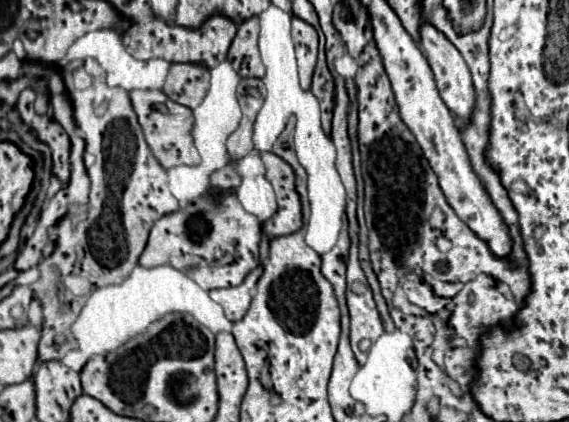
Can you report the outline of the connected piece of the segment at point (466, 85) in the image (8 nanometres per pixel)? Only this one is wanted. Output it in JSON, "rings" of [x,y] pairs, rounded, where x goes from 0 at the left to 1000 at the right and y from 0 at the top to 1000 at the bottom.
{"rings":[[[742,59],[742,64],[738,64],[738,83],[742,83],[742,97],[738,97],[742,126],[745,126],[749,145],[756,149],[759,168],[763,168],[766,201],[770,201],[770,220],[773,220],[777,239],[780,239],[784,254],[801,273],[801,282],[808,282],[808,287],[826,287],[826,268],[833,268],[837,225],[833,225],[833,201],[830,201],[830,187],[826,187],[826,168],[822,168],[822,159],[819,159],[812,130],[808,130],[805,116],[801,116],[777,78],[770,78],[759,59]]]}

